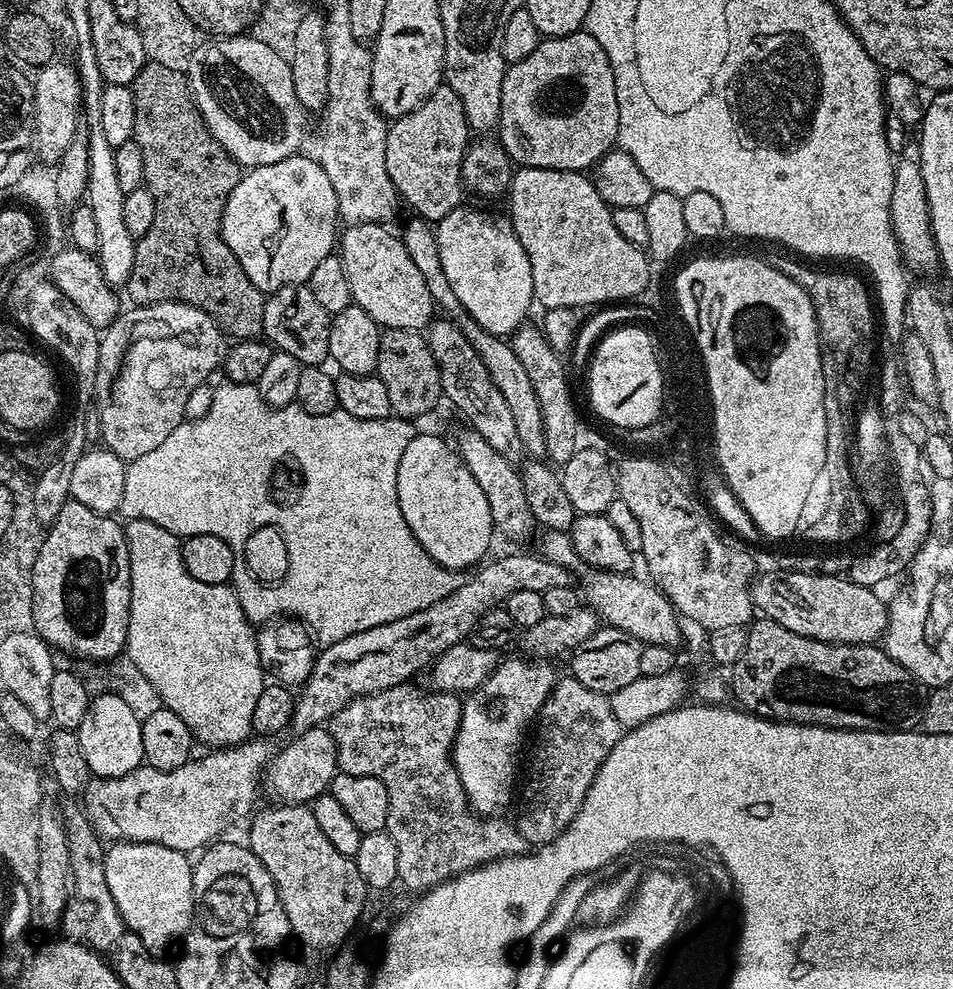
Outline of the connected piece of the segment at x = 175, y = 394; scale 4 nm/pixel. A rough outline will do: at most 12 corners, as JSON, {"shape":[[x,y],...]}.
{"shape":[[137,335],[101,443],[156,450],[219,368],[181,335]]}

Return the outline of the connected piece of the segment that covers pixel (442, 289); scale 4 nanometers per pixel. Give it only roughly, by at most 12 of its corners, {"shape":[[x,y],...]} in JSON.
{"shape":[[433,225],[402,231],[433,305],[478,350],[510,406],[524,452],[548,451],[526,366],[471,317],[442,270]]}

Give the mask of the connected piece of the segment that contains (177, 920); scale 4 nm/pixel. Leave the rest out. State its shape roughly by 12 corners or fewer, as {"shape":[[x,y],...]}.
{"shape":[[154,842],[104,853],[124,925],[160,954],[192,927],[193,861]]}

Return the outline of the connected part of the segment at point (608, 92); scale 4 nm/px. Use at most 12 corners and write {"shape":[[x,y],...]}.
{"shape":[[587,30],[508,64],[499,145],[584,172],[618,134],[614,70]]}

